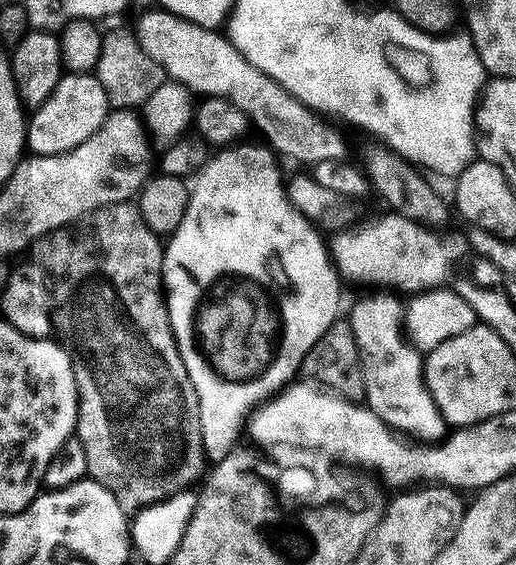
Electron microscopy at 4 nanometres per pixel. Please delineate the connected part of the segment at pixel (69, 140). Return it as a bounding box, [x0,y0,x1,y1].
[26,73,108,155]

